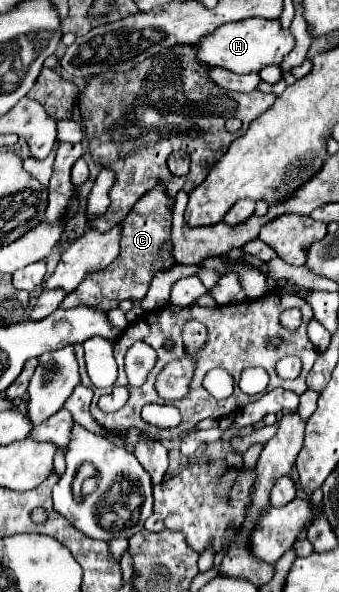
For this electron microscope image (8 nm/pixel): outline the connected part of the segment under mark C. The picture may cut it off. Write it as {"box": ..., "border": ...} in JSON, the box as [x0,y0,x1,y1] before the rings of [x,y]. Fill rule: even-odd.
{"box":[60,183,176,312],"border":[[[158,183],[152,191],[140,197],[132,207],[132,211],[126,215],[126,219],[118,225],[122,231],[120,255],[106,269],[88,275],[78,285],[76,291],[64,297],[60,307],[70,309],[70,307],[88,305],[108,312],[110,309],[116,309],[118,303],[124,299],[142,301],[154,275],[158,271],[166,271],[176,265],[172,259],[172,241],[170,241],[172,209],[174,209],[174,199],[168,199],[166,187],[162,183]]]}

